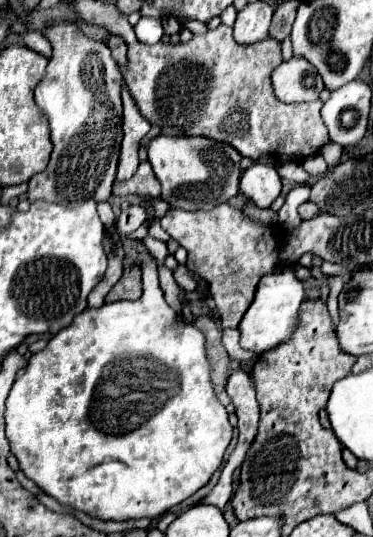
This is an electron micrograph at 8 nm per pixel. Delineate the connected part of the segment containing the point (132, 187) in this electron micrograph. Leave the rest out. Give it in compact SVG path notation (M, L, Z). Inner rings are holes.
M144 160L136 174L126 182L126 184L114 184L114 196L126 196L126 194L148 194L150 198L160 196L160 182L152 174L152 166L148 160ZM154 184L154 190L152 190Z

